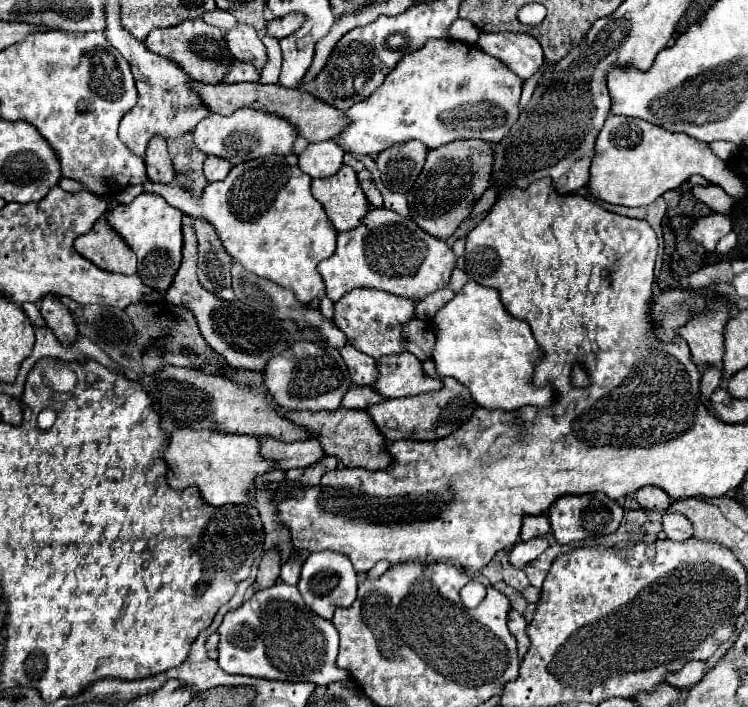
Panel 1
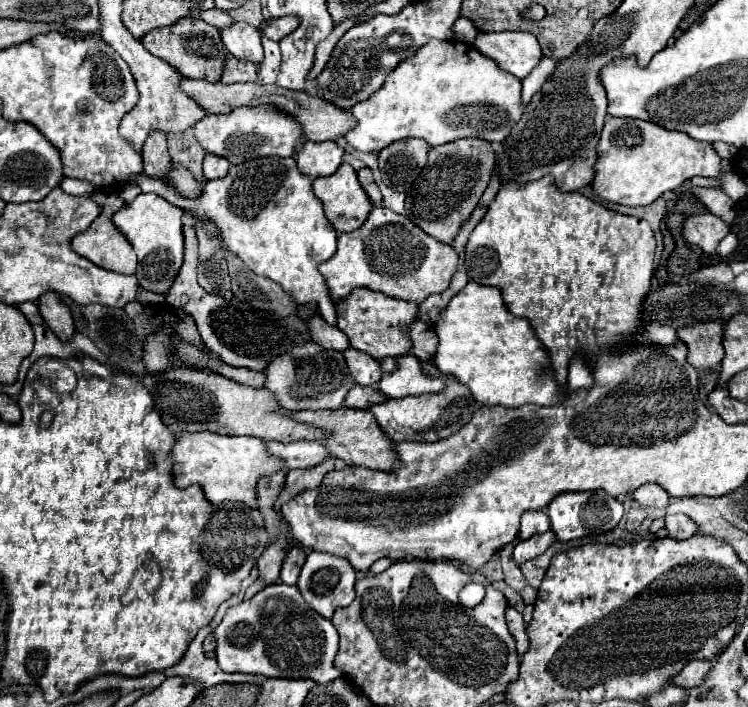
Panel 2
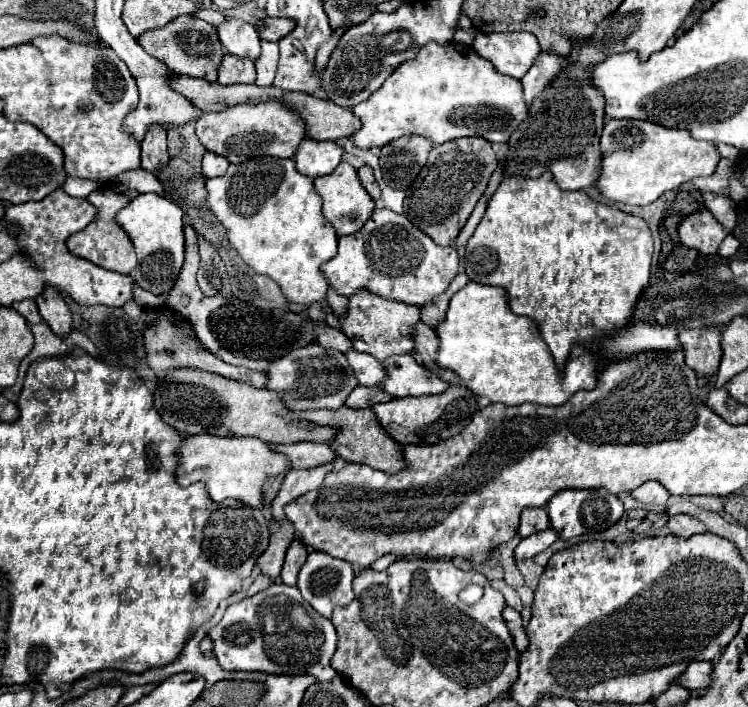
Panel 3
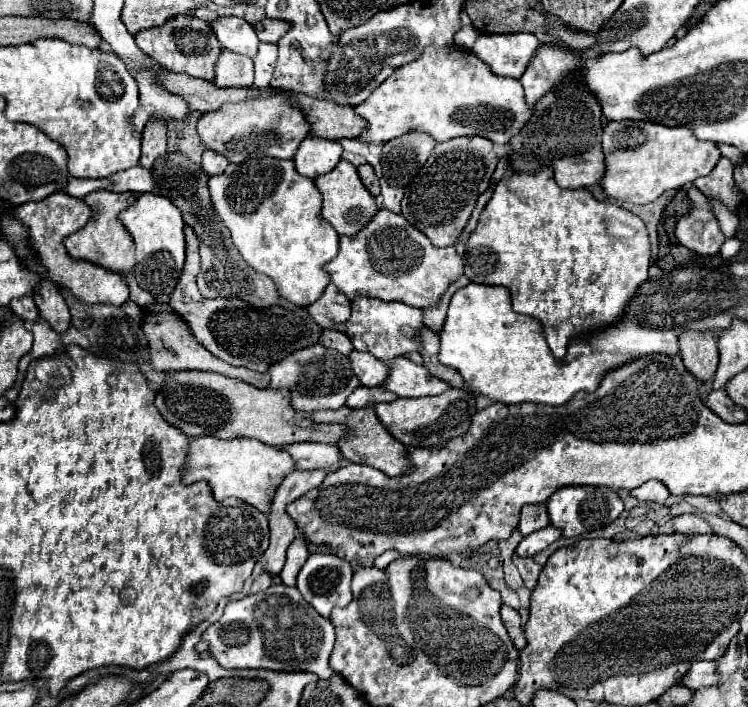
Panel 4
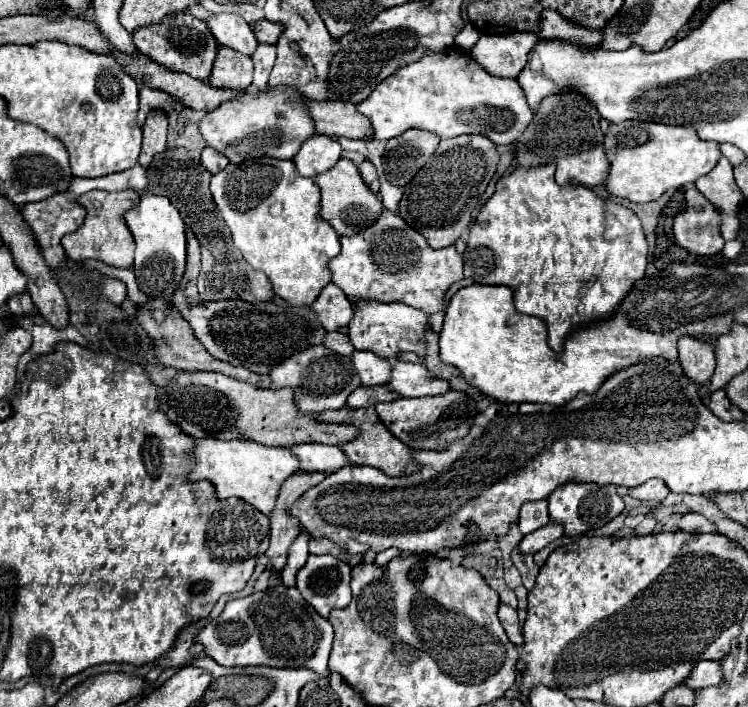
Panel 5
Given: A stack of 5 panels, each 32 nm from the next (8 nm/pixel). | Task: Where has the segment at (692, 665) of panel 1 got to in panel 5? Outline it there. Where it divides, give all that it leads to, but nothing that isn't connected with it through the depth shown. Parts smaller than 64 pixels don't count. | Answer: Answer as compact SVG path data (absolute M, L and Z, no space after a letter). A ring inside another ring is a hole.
M700 660L696 668L692 670L692 676L688 676L686 684L694 690L702 690L708 686L720 686L724 682L724 672L720 662L716 660Z

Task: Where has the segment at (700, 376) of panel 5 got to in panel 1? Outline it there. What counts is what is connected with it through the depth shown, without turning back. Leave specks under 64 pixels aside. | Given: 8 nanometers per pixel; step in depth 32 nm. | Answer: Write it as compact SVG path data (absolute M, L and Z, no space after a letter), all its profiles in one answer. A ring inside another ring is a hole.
M710 304L712 312L700 314L696 320L690 320L690 324L682 326L678 334L688 342L692 362L698 368L708 366L720 366L724 356L724 324L730 318L730 312L724 304Z

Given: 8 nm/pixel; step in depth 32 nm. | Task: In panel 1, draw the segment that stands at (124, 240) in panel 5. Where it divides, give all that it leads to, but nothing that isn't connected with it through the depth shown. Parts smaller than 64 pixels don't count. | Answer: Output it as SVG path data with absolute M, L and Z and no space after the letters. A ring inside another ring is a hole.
M100 196L108 200L108 210L94 222L90 232L74 240L74 250L80 256L88 258L92 264L100 266L102 270L118 274L136 274L136 254L106 220L108 212L116 206L116 196Z

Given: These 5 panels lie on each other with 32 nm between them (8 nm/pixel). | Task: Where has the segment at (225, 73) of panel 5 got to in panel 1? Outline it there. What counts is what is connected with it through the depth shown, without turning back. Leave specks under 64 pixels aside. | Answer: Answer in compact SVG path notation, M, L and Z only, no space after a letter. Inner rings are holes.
M232 60L222 82L226 82L226 84L234 84L234 82L256 82L258 78L260 78L260 74L258 74L258 70L252 64L244 64L242 60Z

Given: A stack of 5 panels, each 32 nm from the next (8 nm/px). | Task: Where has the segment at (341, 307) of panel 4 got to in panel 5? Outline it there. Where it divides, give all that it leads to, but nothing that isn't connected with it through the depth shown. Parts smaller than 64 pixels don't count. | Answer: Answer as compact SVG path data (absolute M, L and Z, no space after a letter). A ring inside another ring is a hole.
M328 284L320 292L316 302L312 304L312 310L316 310L320 324L328 332L336 332L336 330L348 326L352 316L354 316L352 304L344 296L344 292L338 286L334 286L334 284Z

